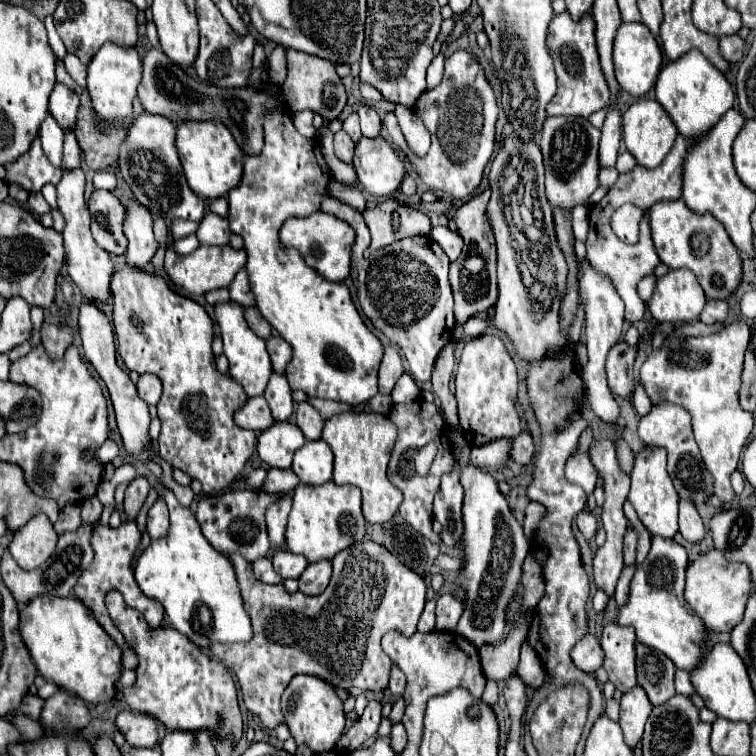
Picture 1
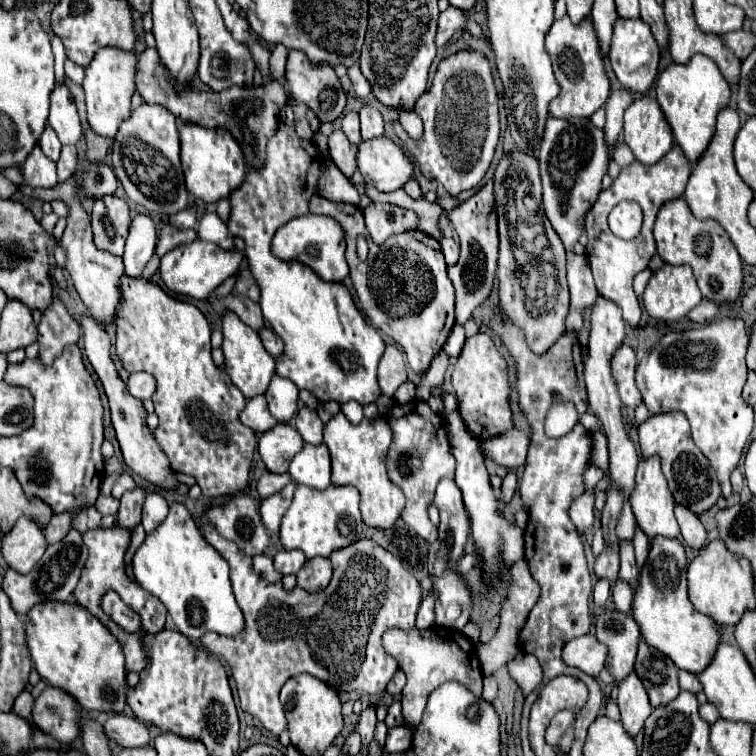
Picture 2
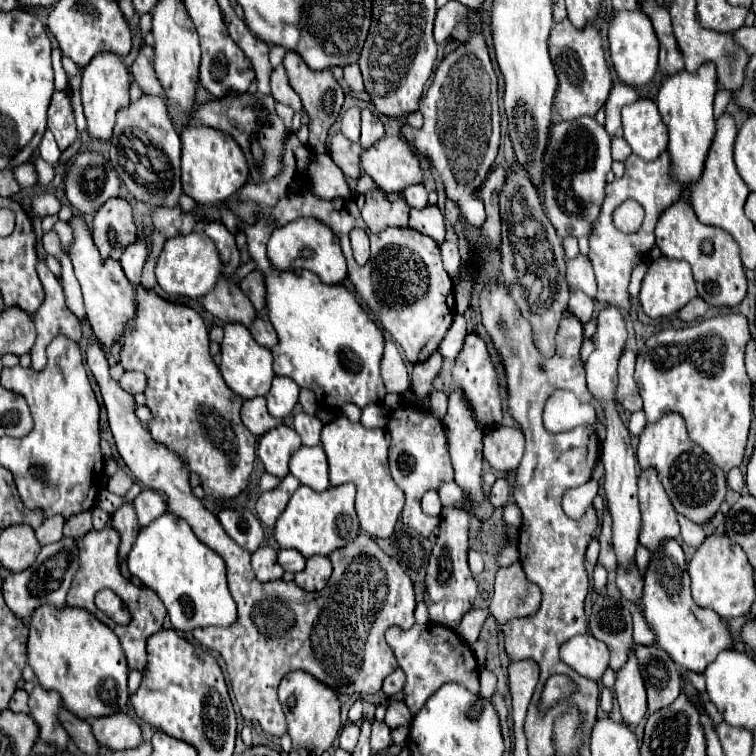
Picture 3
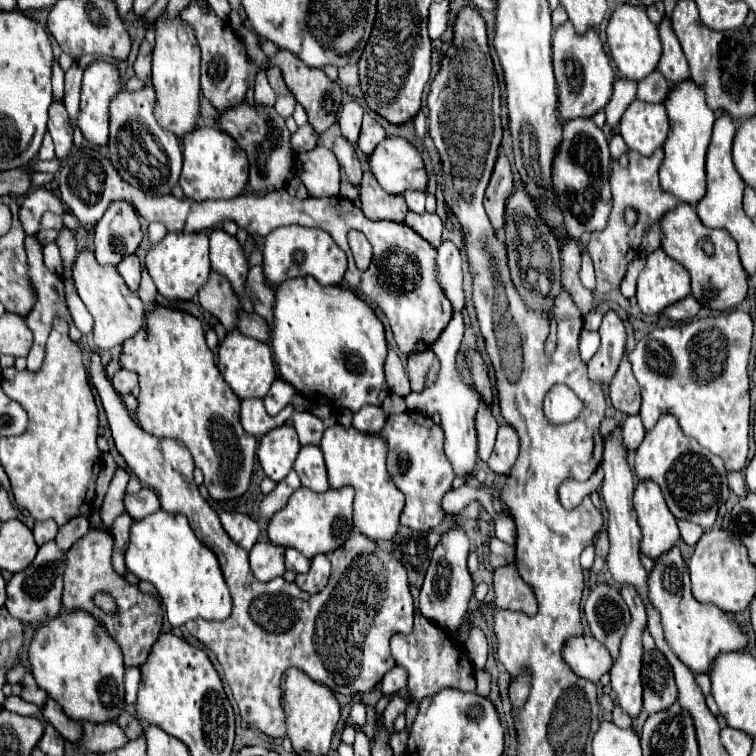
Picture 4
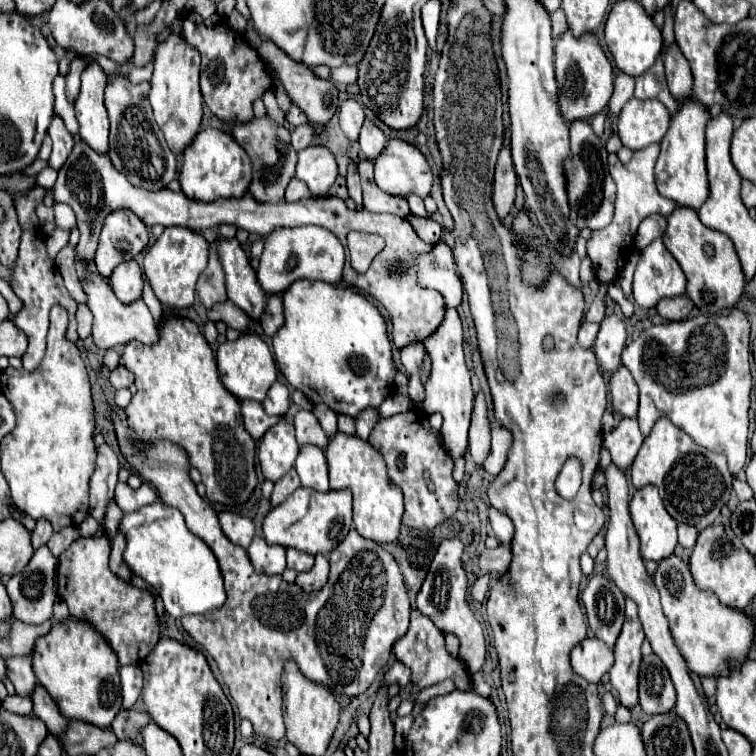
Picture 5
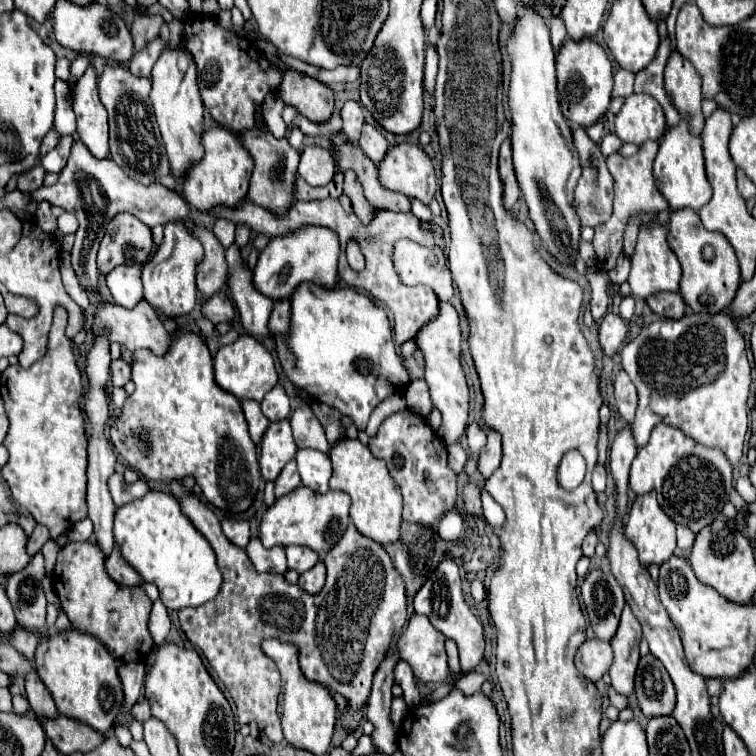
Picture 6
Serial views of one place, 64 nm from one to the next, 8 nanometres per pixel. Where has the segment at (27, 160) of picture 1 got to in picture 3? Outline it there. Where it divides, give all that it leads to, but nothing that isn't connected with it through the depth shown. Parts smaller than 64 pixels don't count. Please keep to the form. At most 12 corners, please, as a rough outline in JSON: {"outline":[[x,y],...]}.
{"outline":[[36,158],[34,168],[40,184],[54,180],[52,164]]}

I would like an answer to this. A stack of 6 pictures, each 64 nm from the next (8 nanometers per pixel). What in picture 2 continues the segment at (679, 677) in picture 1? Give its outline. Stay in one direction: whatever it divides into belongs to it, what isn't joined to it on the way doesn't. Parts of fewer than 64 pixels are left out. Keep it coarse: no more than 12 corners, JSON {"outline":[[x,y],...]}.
{"outline":[[680,670],[680,688],[698,694],[702,690],[696,674]]}

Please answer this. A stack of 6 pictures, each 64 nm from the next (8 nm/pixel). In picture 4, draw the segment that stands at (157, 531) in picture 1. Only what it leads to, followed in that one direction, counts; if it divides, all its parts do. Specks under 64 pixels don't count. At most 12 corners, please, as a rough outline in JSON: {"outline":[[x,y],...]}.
{"outline":[[152,488],[124,494],[126,512],[136,520],[160,508]]}

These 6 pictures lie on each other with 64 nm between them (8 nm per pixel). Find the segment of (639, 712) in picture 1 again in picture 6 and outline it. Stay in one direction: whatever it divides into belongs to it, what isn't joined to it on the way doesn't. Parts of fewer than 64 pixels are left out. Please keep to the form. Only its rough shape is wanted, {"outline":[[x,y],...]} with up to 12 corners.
{"outline":[[626,606],[610,640],[612,688],[634,692],[640,622]]}

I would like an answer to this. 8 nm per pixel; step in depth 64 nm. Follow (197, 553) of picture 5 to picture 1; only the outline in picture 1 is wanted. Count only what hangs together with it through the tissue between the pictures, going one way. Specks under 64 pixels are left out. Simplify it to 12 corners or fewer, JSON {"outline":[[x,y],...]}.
{"outline":[[163,486],[134,576],[198,648],[248,642],[230,560]]}

